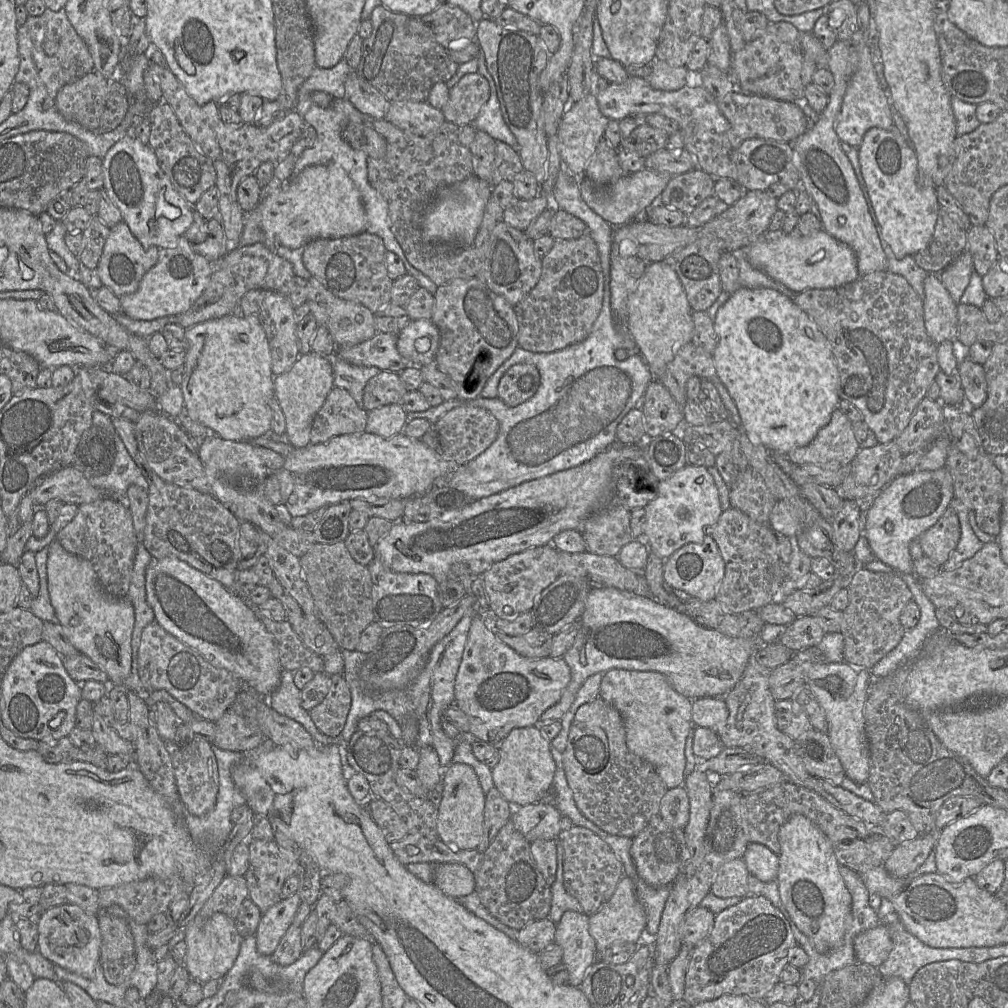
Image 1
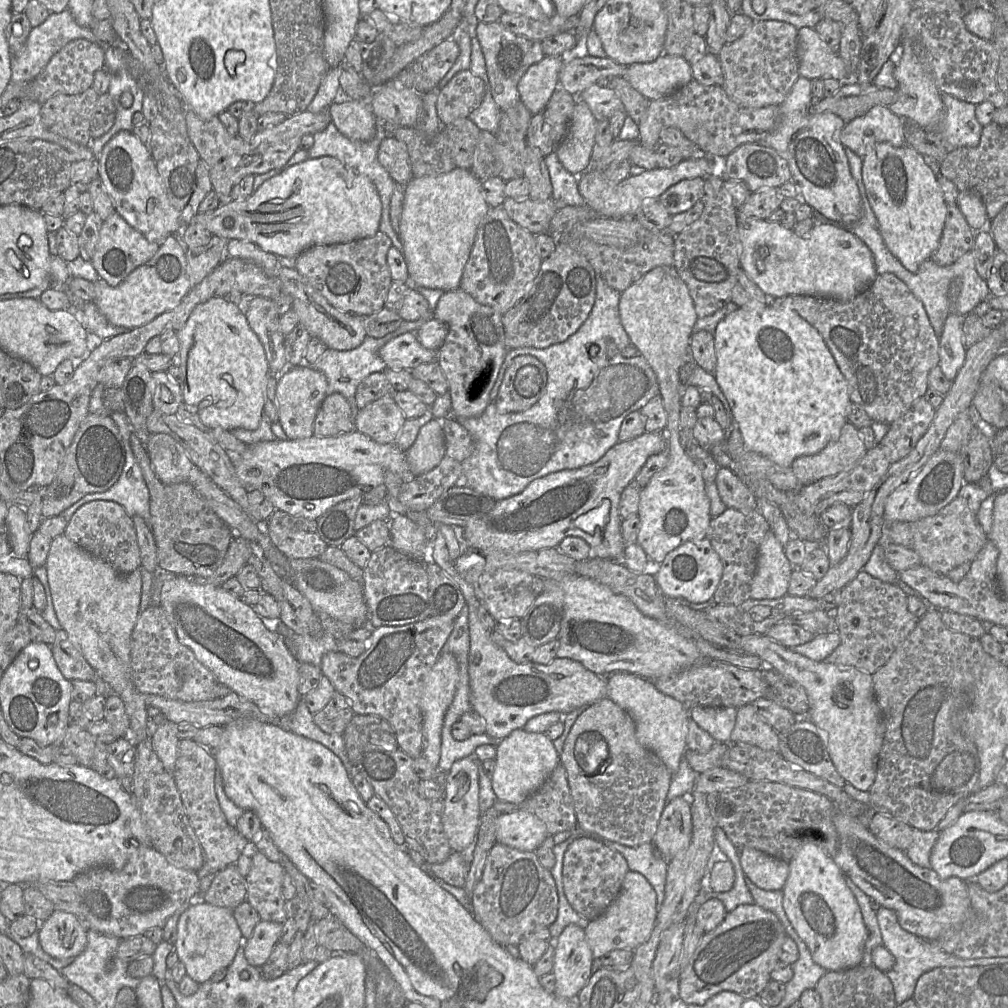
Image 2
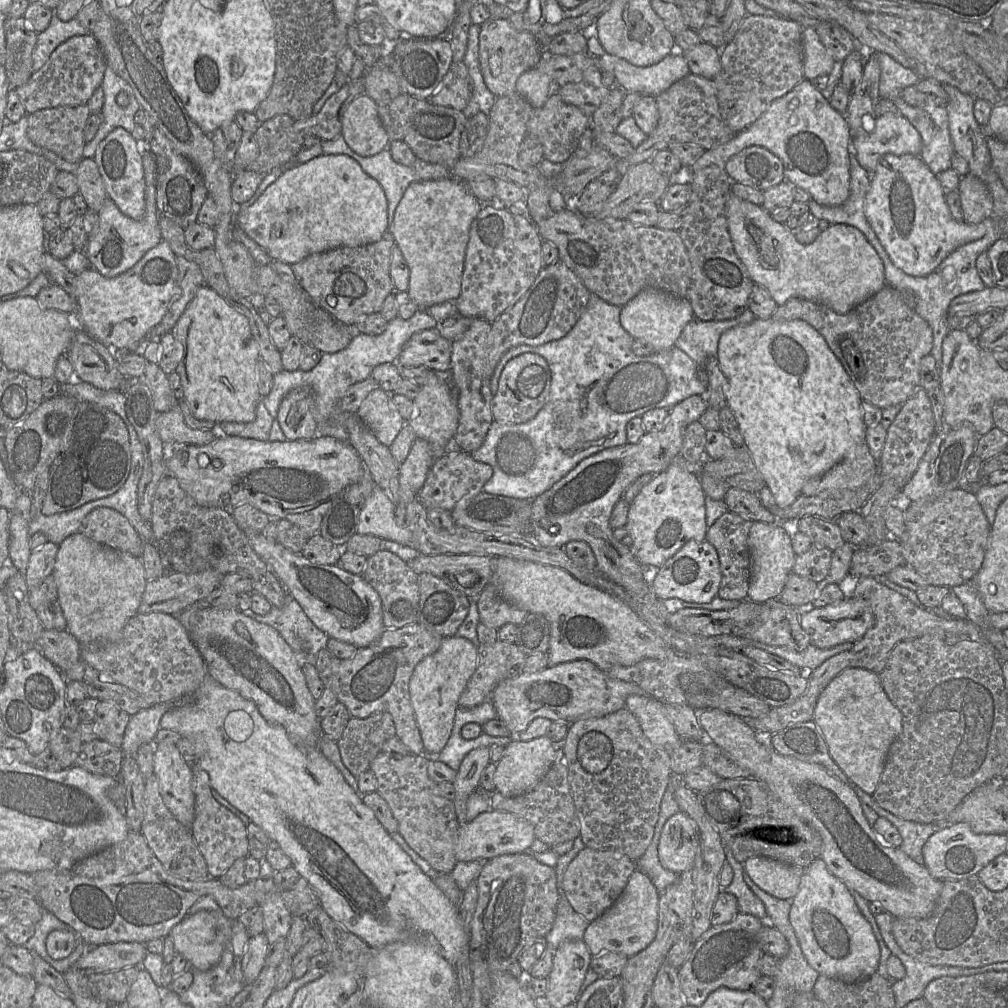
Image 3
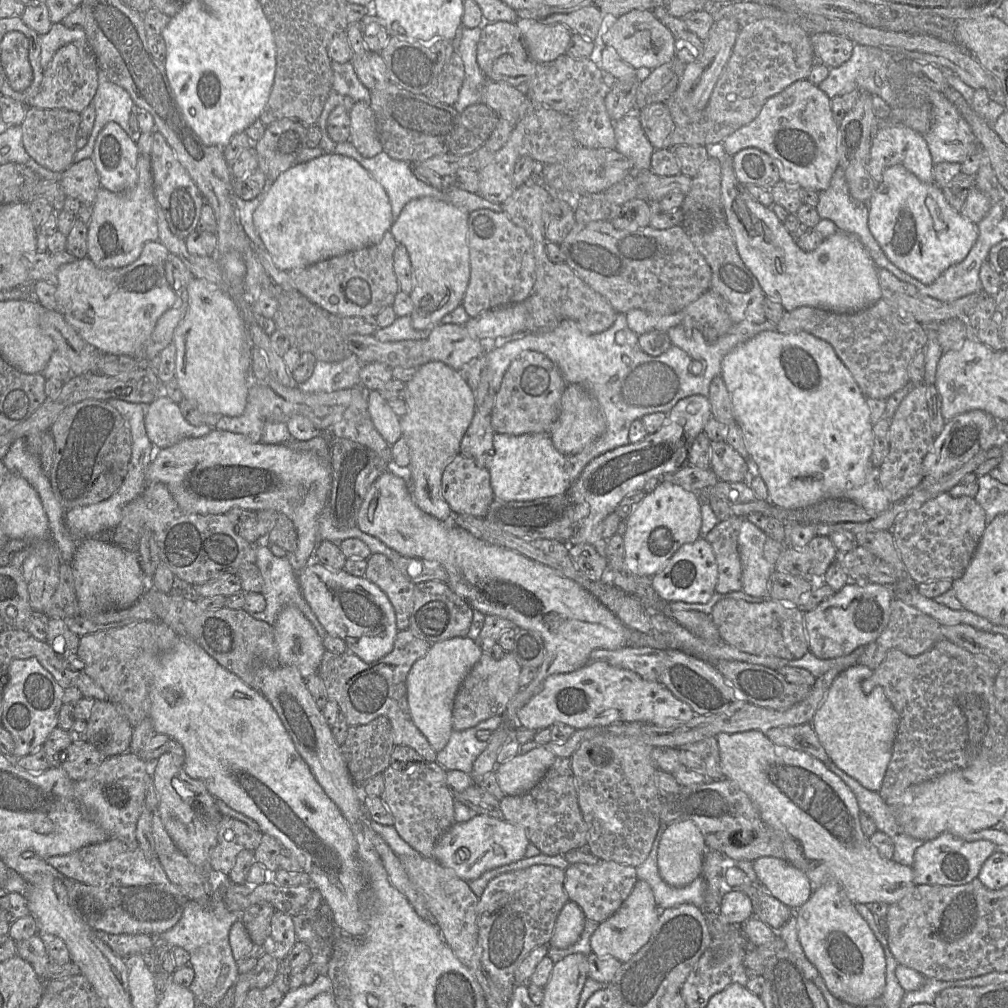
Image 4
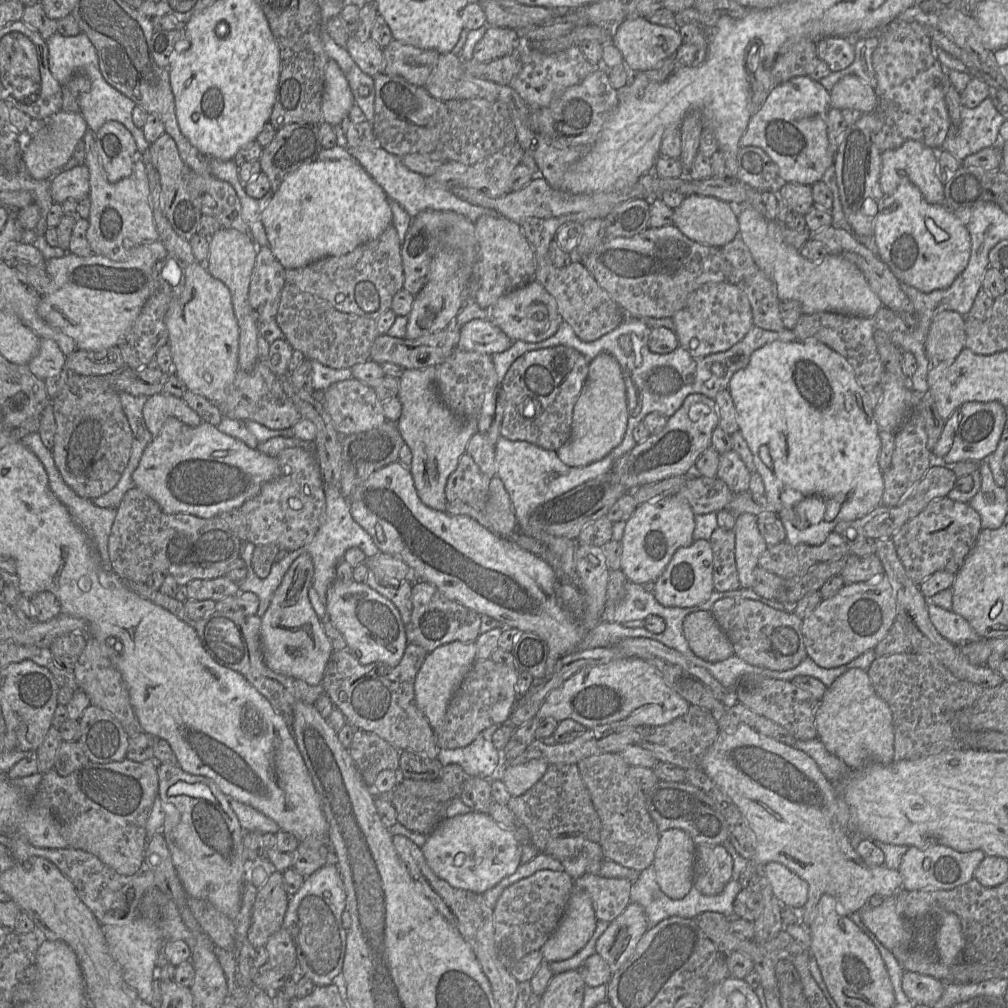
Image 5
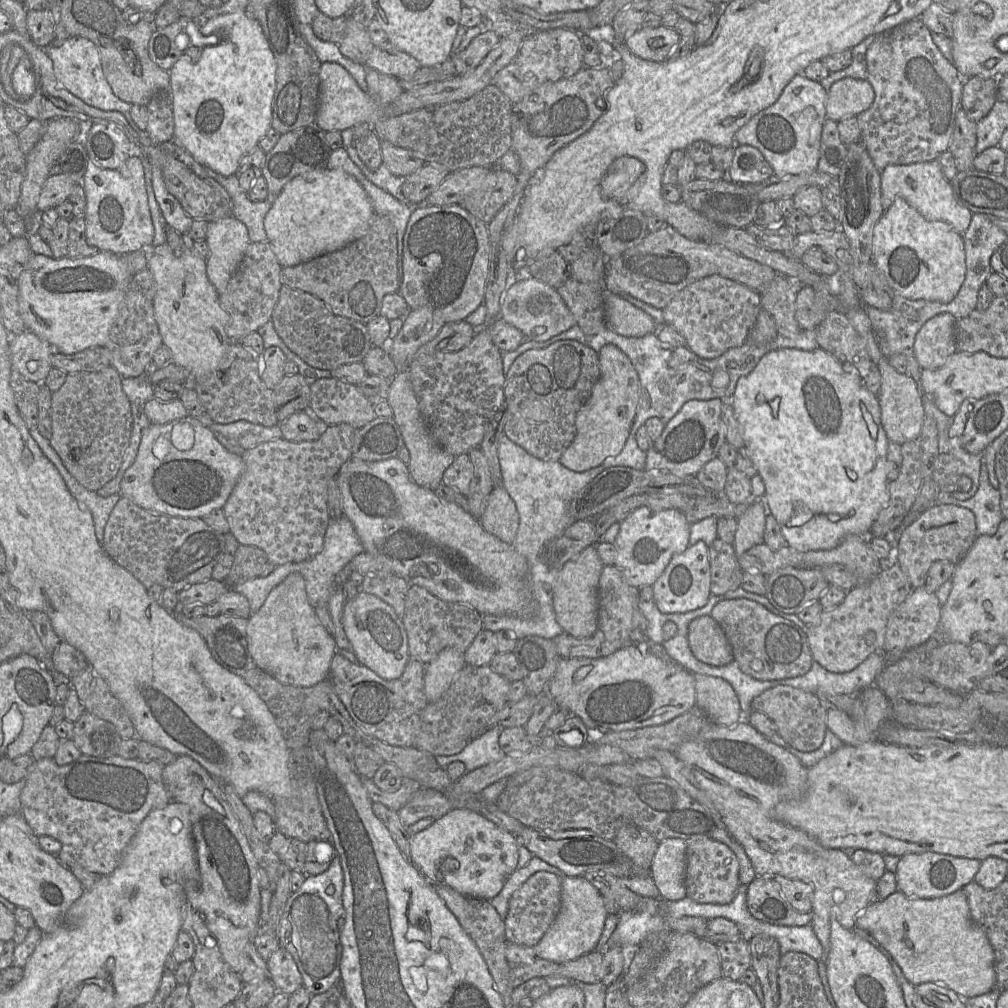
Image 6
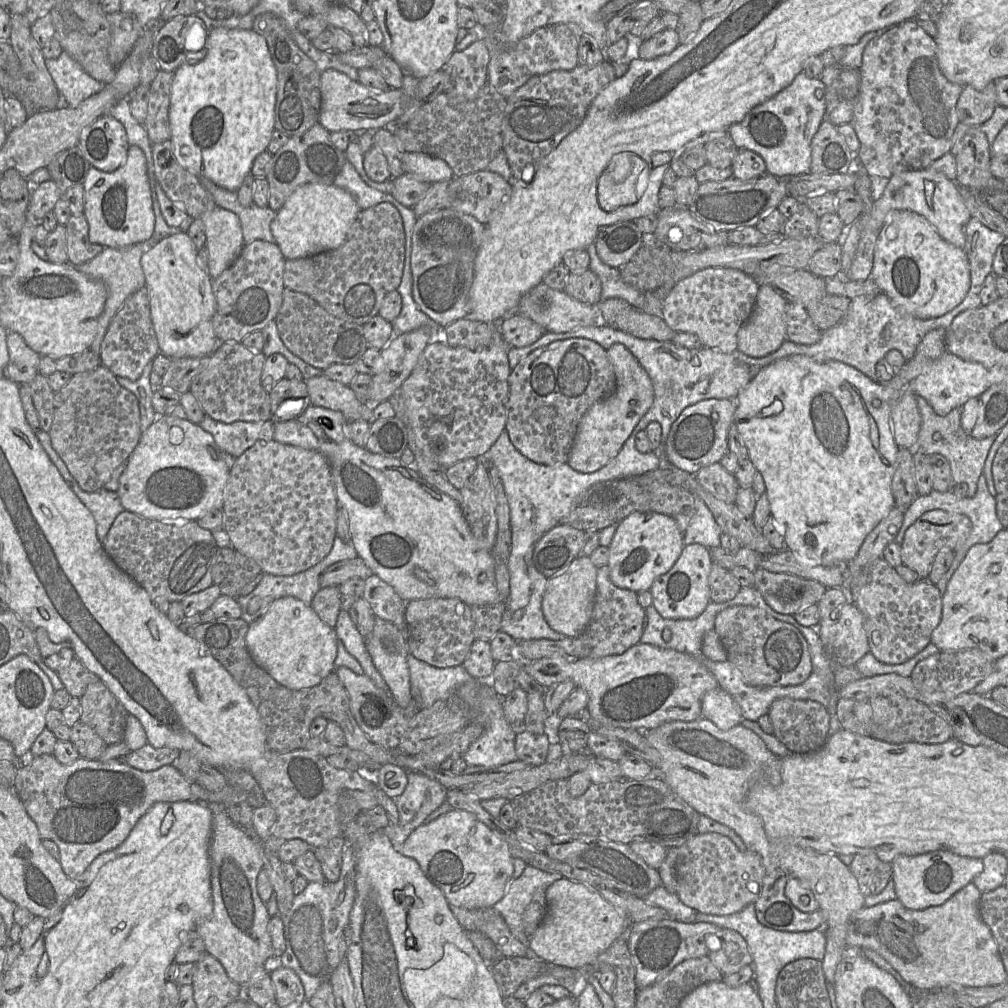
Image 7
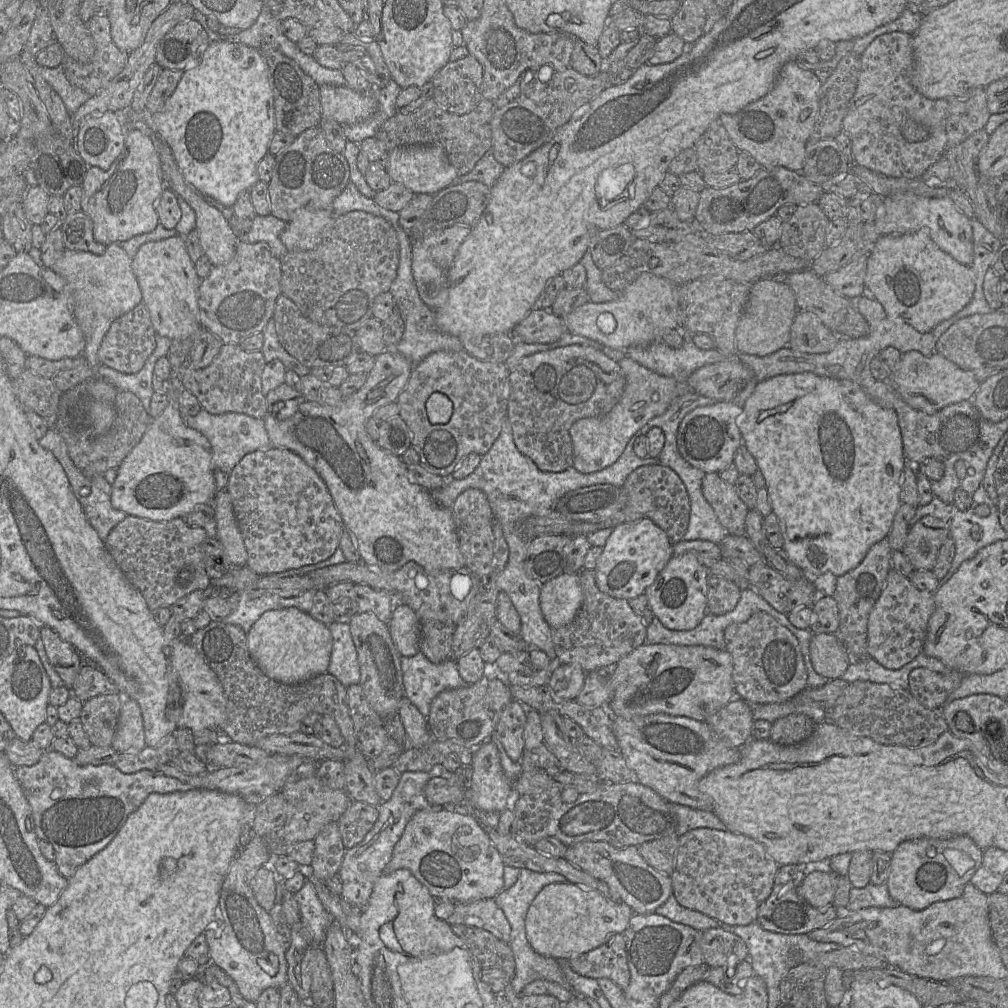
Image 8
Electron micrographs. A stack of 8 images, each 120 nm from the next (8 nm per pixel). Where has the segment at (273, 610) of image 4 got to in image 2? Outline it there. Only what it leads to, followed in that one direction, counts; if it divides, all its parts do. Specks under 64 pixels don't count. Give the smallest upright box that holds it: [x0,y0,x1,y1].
[278,621,337,668]

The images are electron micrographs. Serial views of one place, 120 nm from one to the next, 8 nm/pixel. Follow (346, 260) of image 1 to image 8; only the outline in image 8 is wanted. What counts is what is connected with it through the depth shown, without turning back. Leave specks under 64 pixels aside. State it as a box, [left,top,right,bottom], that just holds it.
[281,211,399,330]

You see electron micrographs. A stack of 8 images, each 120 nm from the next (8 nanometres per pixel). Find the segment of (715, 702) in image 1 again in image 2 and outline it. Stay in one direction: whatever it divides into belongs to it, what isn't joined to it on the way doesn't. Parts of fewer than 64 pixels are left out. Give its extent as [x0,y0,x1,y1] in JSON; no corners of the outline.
[689,707,737,743]

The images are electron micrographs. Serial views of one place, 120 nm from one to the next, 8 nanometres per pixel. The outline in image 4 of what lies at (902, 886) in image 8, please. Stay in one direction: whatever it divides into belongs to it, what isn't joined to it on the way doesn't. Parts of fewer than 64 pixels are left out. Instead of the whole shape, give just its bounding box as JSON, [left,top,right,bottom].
[912,833,997,885]

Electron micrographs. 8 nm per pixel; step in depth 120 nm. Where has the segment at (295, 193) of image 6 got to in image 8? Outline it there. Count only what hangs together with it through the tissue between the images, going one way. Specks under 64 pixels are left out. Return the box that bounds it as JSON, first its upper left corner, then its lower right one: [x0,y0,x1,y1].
[281,208,333,251]

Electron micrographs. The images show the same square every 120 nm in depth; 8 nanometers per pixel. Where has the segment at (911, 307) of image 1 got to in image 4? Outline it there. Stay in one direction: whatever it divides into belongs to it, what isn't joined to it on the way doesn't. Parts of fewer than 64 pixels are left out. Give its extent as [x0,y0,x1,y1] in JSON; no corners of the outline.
[776,298,928,400]

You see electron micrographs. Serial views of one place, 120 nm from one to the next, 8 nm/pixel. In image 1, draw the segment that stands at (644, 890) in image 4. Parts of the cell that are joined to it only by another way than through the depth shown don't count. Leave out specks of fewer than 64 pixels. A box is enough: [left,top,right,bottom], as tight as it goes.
[589,875,647,952]

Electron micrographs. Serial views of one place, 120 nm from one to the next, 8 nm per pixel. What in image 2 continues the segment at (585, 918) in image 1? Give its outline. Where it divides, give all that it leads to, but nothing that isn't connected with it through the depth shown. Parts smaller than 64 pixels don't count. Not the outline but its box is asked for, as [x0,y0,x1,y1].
[552,924,594,1000]

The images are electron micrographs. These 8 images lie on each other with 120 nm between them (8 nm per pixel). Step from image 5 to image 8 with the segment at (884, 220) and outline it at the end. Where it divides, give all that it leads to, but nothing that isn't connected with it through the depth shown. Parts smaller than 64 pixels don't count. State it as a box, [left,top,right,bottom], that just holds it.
[865,228,975,333]

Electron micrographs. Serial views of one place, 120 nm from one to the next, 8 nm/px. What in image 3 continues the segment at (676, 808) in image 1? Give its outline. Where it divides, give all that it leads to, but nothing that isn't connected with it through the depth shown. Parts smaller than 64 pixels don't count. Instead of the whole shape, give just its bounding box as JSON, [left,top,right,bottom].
[658,811,699,874]

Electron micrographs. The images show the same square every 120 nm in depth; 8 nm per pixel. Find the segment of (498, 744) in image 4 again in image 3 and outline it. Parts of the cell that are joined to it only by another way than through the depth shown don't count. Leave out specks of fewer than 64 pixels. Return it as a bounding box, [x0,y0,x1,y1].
[356,485,673,824]

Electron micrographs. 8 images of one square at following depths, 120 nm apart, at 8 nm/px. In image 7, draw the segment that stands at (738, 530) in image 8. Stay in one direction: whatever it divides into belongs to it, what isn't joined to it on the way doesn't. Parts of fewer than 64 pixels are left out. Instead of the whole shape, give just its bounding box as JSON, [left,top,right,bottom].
[696,462,740,503]

